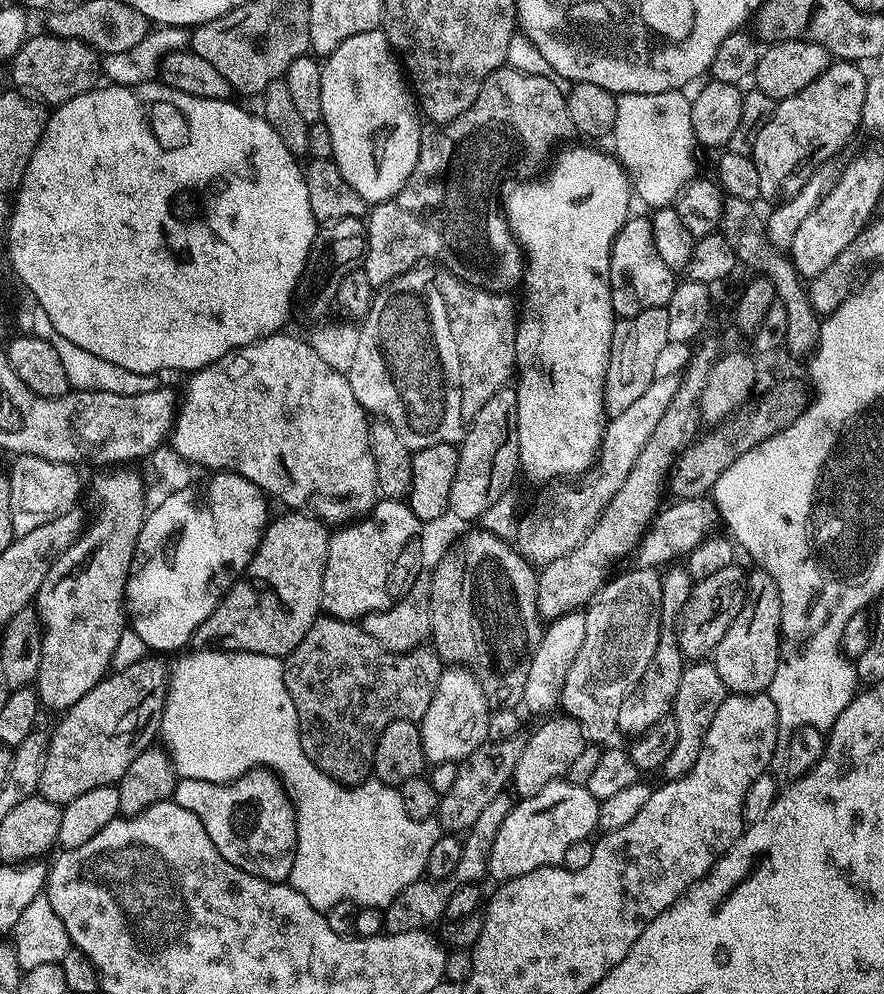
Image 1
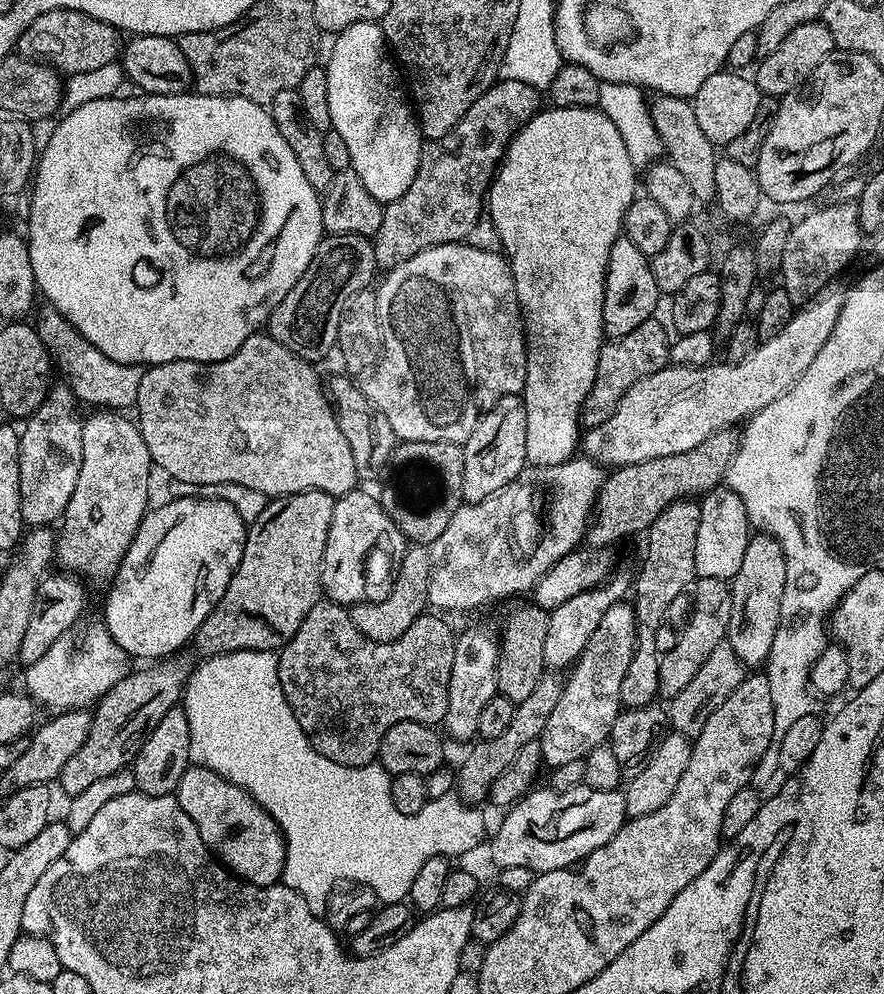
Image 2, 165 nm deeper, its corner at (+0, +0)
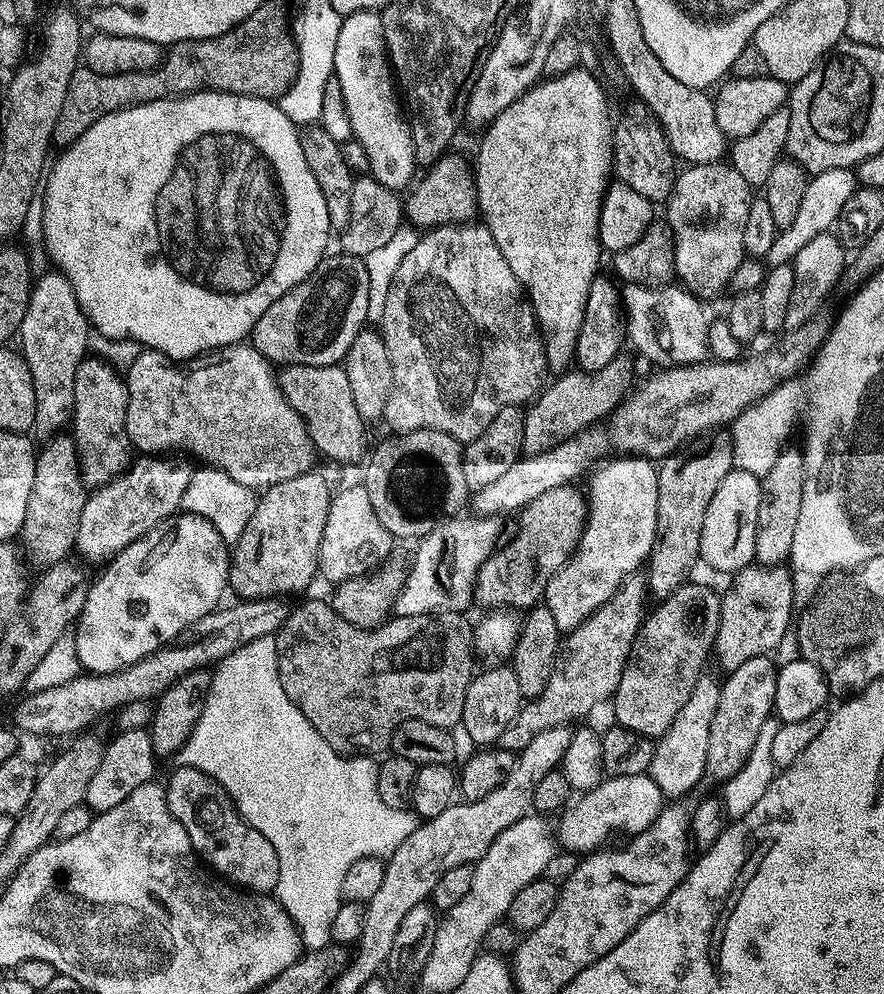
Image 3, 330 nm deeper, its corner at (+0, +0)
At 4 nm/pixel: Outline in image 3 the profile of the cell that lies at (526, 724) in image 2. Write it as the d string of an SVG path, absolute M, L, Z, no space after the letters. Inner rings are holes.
M637 574L628 577L620 589L582 626L567 633L561 639L560 648L556 651L554 666L550 670L550 682L542 690L542 694L531 697L521 703L520 713L502 730L498 741L499 747L518 754L530 741L534 734L551 728L563 728L571 725L571 720L580 720L587 712L592 712L600 703L607 701L618 690L618 682L622 682L622 670L628 661L630 650L634 646L634 638L638 634L646 615L646 580Z

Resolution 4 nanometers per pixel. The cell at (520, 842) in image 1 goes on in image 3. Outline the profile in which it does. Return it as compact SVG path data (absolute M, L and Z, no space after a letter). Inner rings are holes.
M608 776L594 790L577 795L568 807L559 813L560 825L554 828L554 836L561 849L575 854L597 851L615 832L625 832L631 838L646 830L666 805L666 798L652 777Z

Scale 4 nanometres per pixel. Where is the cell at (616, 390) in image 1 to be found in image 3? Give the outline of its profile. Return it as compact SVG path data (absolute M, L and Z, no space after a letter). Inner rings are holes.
M621 354L614 358L614 362L602 366L602 370L569 370L557 375L553 380L556 381L552 385L549 383L536 399L527 405L524 414L524 452L530 456L542 454L566 442L571 436L577 436L579 432L589 431L596 426L592 424L598 423L600 419L601 423L611 416L619 404L624 403L633 387L632 360L627 354Z

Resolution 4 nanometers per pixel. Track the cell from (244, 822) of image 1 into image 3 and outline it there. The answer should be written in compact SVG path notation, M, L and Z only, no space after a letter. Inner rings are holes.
M176 766L166 779L164 793L170 814L186 826L192 849L213 873L250 892L275 893L278 886L278 854L274 854L274 846L270 846L270 842L266 842L254 826L242 819L236 803L213 776L202 774L202 770Z

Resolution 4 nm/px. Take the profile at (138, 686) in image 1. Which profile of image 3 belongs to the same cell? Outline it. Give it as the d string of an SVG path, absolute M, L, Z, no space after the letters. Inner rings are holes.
M313 470L306 474L298 474L298 478L286 478L286 482L278 482L274 486L263 489L259 493L257 509L251 515L250 522L247 523L242 536L233 543L230 548L230 559L228 562L228 588L237 592L237 597L245 600L271 600L273 598L289 598L295 592L304 592L312 584L312 579L317 579L320 563L318 562L318 550L322 542L322 530L326 526L326 510L330 510L333 489L328 488L328 480L319 470Z

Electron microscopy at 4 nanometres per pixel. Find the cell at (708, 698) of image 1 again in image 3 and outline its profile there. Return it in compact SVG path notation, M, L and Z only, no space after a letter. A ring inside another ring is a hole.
M749 566L742 569L741 572L735 573L731 580L732 585L720 596L720 621L718 622L718 634L714 649L714 660L717 660L724 667L725 673L738 670L738 666L742 666L742 662L748 661L749 658L775 653L782 638L789 633L794 622L794 612L792 616L792 608L794 609L792 574L787 567Z

